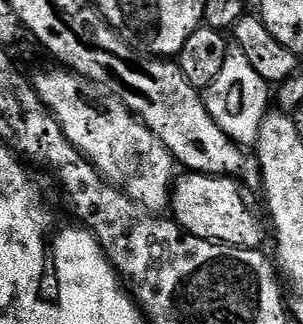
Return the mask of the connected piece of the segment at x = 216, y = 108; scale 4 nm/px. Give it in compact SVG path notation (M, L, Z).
M232 47L225 58L225 66L221 66L221 74L217 74L217 78L205 89L208 114L215 119L216 126L236 144L255 146L259 142L261 122L269 111L267 100L269 104L267 81L257 74L257 70L253 70L249 58L245 58L239 48Z

